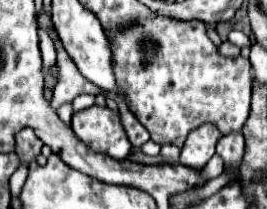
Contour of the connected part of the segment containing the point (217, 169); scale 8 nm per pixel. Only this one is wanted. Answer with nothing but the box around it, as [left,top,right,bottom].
[200,156,224,182]

